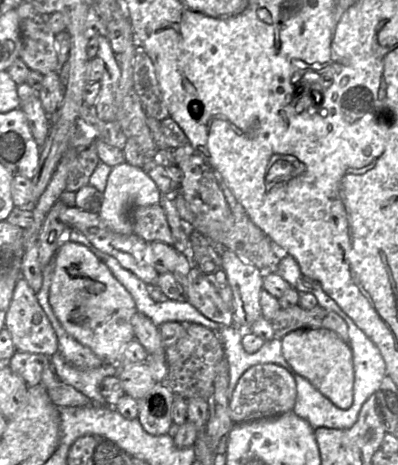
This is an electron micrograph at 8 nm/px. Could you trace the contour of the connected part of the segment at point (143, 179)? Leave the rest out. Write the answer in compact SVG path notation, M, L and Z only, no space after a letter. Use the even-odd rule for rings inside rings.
M124 162L111 169L106 188L102 194L98 215L104 225L112 231L122 235L130 235L133 233L133 226L129 217L130 210L133 207L158 204L161 196L162 193L157 185L142 168Z

